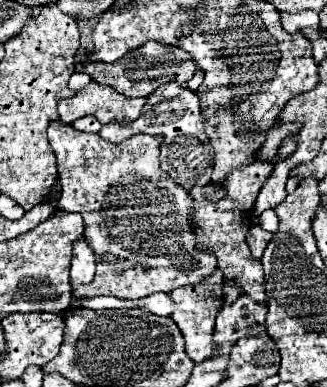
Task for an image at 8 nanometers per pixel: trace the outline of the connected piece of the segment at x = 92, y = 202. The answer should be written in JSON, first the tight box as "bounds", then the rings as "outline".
{"bounds":[47,121,217,299],"outline":[[[51,121],[47,127],[49,143],[57,155],[57,169],[61,179],[61,199],[57,209],[77,211],[83,215],[85,239],[95,253],[97,273],[87,285],[75,287],[73,297],[99,297],[113,295],[119,299],[143,299],[151,293],[171,293],[181,285],[193,285],[215,273],[217,261],[207,251],[197,251],[189,211],[193,201],[187,191],[179,187],[167,173],[159,169],[159,143],[161,139],[137,133],[121,143],[111,143],[95,133],[77,131],[63,121]]]}

